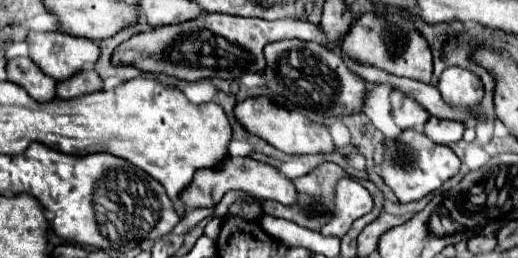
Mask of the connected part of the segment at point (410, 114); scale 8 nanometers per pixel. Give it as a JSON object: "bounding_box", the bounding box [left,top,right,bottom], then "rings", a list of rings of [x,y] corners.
{"bounding_box":[391,89,431,129],"rings":[[[393,89],[391,105],[393,105],[393,119],[399,129],[423,129],[423,125],[431,117],[423,105],[419,105],[415,99],[401,93],[399,89]]]}

